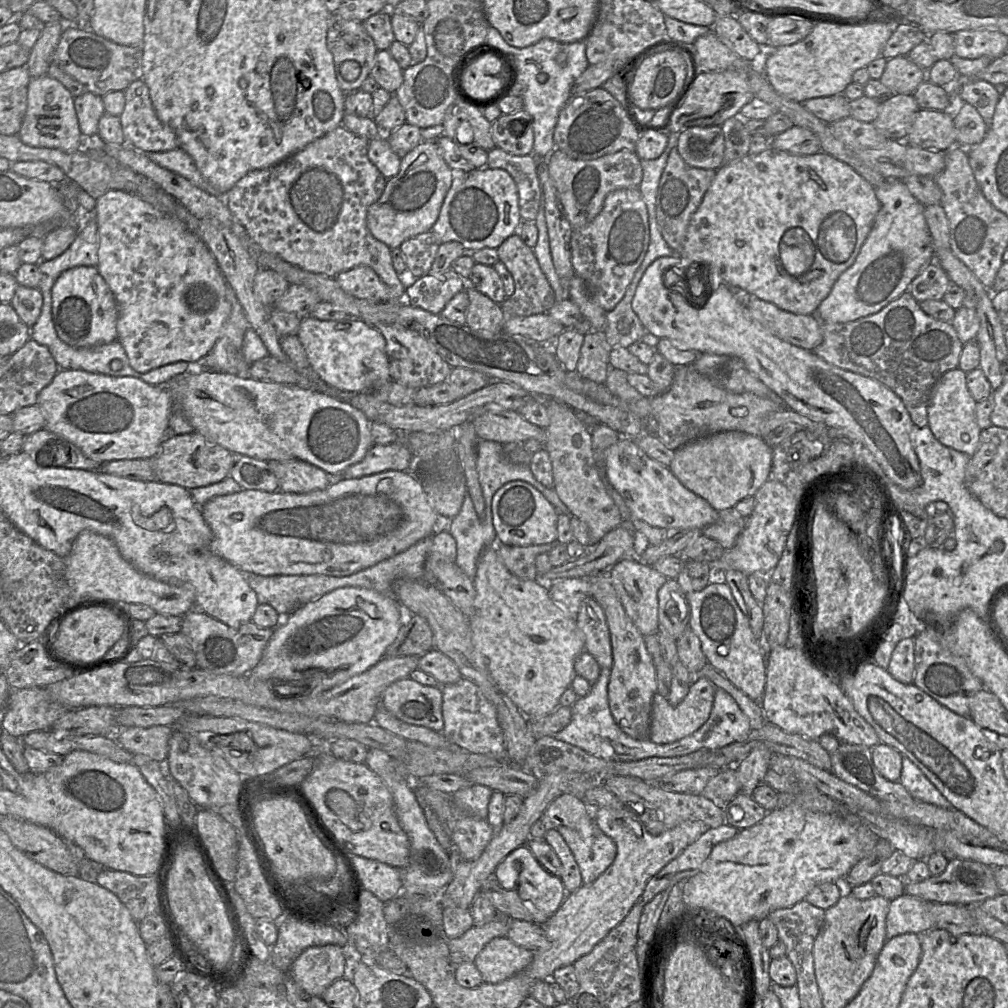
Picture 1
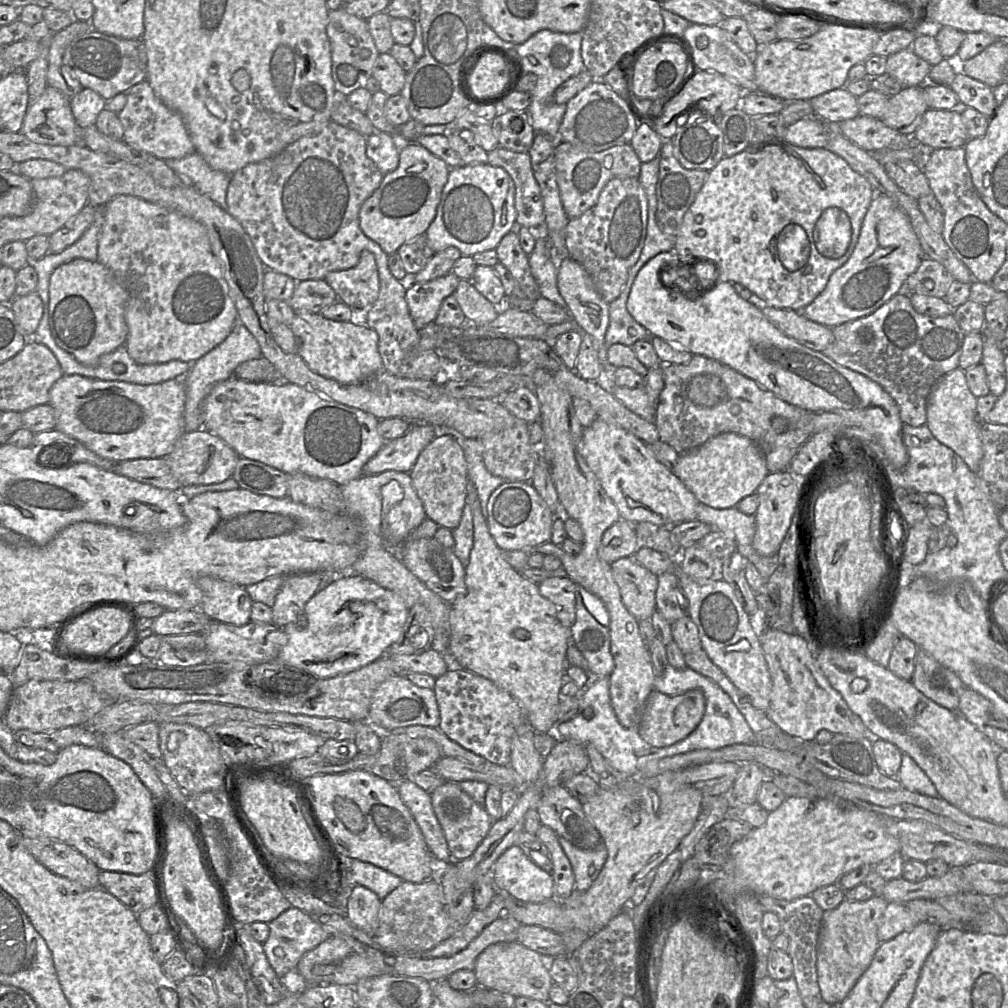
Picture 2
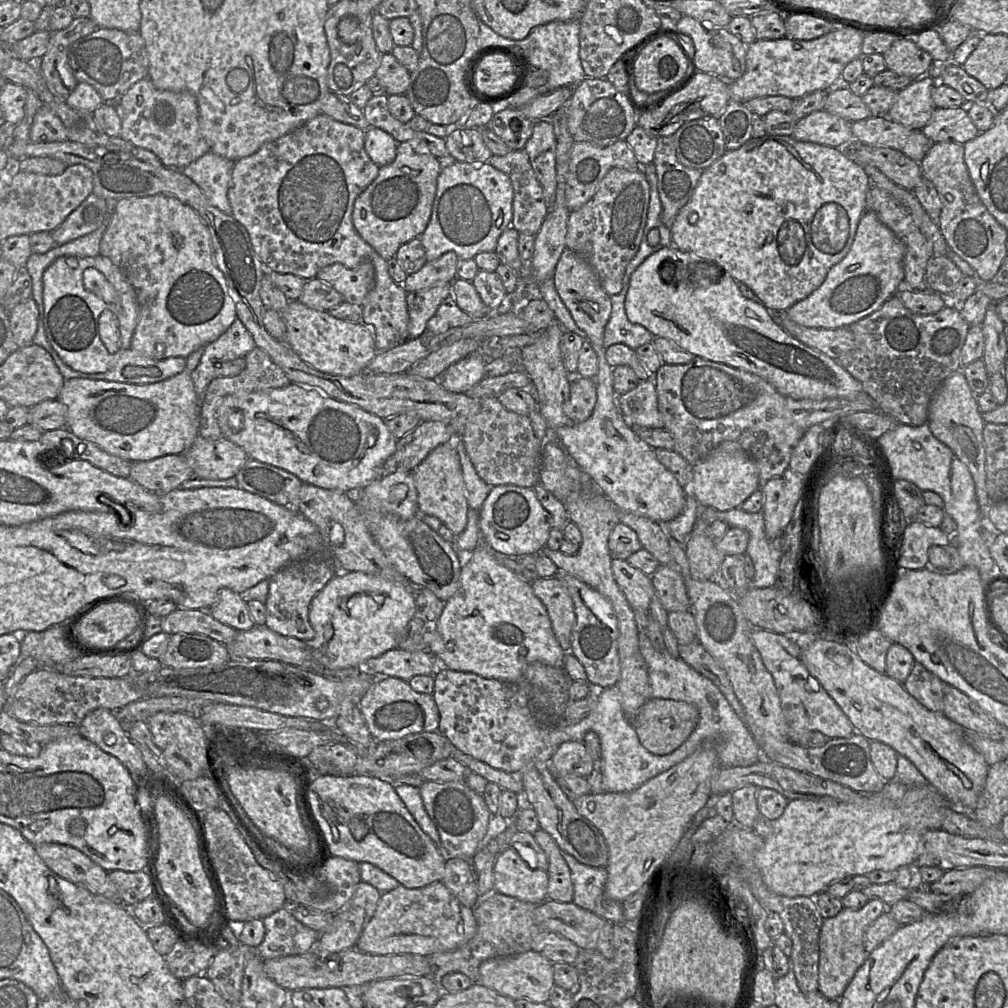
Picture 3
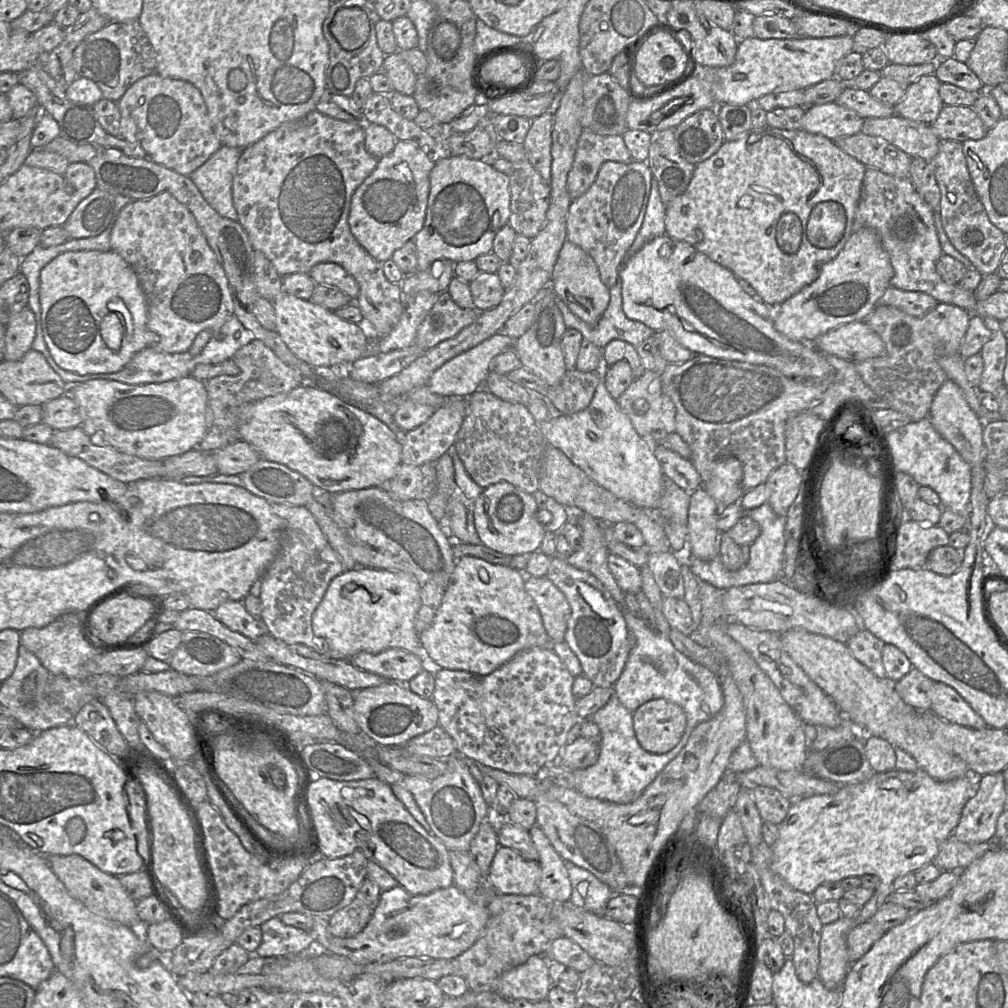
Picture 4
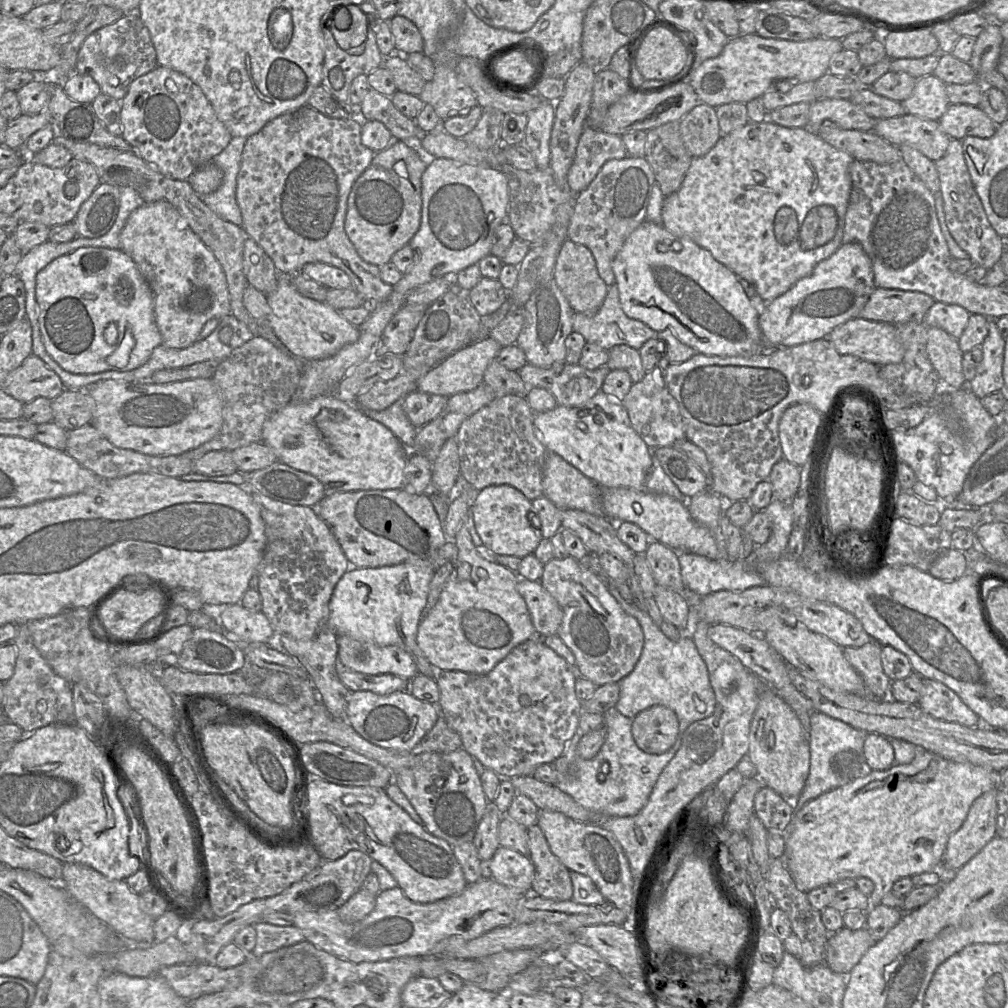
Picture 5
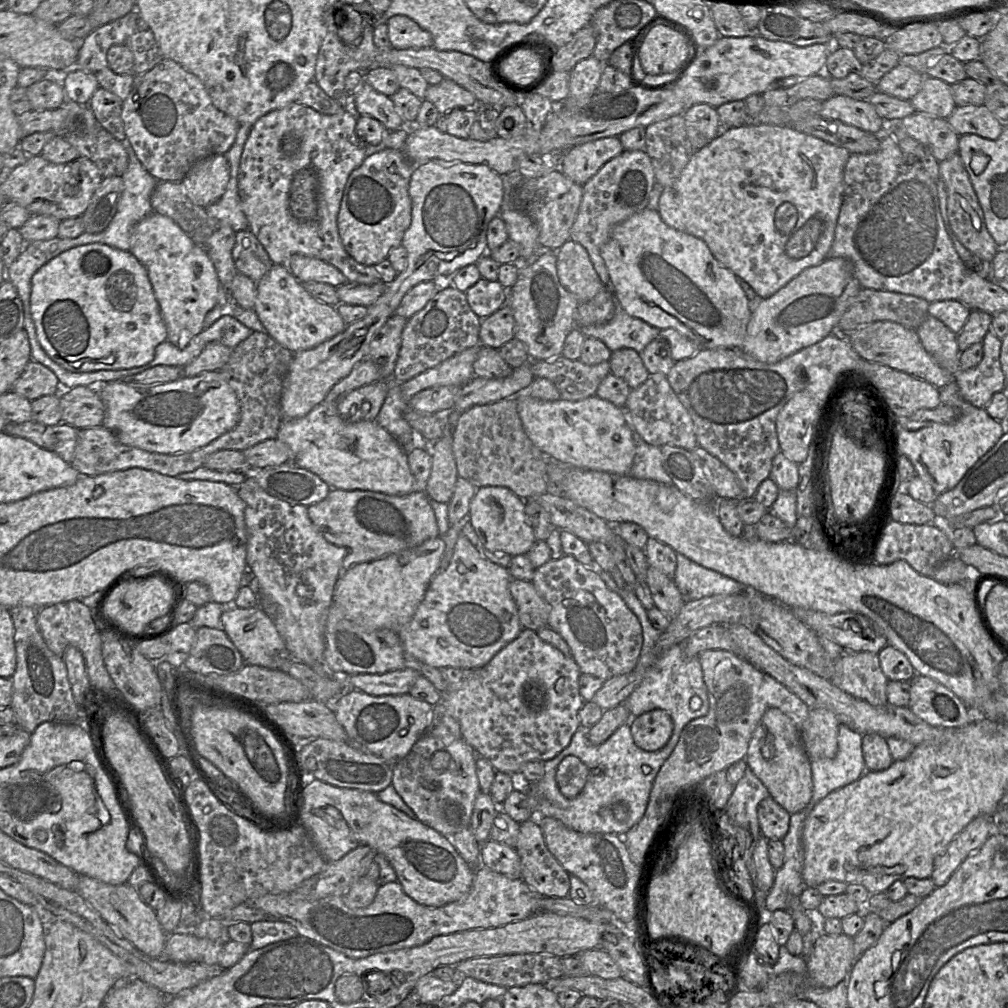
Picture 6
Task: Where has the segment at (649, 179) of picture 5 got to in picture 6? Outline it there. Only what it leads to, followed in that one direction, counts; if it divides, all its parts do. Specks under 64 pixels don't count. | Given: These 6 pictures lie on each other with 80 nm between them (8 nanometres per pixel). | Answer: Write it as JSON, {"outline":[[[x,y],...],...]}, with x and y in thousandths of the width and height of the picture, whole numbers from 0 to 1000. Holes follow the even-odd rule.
{"outline":[[[619,149],[615,154],[604,159],[578,184],[578,194],[571,217],[566,226],[565,238],[576,242],[582,248],[589,267],[600,284],[605,283],[605,274],[600,259],[596,254],[596,247],[604,239],[611,223],[642,206],[650,182],[648,164],[642,152],[639,149]]]}

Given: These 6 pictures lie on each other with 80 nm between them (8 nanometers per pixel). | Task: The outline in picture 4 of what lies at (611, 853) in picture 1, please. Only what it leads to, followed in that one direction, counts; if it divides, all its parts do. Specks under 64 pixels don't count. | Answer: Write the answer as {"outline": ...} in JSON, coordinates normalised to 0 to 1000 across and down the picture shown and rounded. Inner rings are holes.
{"outline":[[[560,853],[560,856],[567,878],[565,895],[598,909],[601,898],[610,885],[584,864],[563,853]]]}

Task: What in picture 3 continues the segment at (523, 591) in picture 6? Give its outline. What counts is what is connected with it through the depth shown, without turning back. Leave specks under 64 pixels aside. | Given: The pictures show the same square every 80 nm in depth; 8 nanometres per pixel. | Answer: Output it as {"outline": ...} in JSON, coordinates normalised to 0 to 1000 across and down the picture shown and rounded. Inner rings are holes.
{"outline":[[[553,570],[535,572],[527,578],[527,581],[543,605],[552,634],[558,644],[564,647],[571,612],[568,595],[563,582]]]}

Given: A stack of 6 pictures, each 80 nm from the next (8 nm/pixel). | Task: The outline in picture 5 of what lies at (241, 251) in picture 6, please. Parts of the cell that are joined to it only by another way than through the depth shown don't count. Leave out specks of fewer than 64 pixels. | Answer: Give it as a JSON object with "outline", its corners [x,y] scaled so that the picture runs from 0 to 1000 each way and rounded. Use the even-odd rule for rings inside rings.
{"outline":[[[247,235],[244,236],[242,241],[241,269],[247,283],[262,292],[272,289],[278,273],[270,257]]]}

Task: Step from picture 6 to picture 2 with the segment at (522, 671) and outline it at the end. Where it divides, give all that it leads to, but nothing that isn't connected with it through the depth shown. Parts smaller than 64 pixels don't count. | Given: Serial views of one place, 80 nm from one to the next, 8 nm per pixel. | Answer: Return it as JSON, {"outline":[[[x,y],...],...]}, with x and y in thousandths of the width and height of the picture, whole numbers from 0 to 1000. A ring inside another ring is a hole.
{"outline":[[[460,664],[444,665],[433,673],[431,687],[437,706],[436,722],[446,734],[495,760],[506,759],[508,730],[513,720],[525,717],[514,695],[492,679]]]}

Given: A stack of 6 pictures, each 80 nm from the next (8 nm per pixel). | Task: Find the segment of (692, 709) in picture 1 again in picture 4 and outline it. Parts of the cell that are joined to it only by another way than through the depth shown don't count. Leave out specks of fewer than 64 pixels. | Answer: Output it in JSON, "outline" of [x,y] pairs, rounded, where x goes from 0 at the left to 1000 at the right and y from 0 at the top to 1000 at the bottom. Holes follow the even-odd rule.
{"outline":[[[646,693],[627,707],[628,722],[635,740],[648,748],[659,748],[675,735],[681,722],[676,700],[661,693]]]}

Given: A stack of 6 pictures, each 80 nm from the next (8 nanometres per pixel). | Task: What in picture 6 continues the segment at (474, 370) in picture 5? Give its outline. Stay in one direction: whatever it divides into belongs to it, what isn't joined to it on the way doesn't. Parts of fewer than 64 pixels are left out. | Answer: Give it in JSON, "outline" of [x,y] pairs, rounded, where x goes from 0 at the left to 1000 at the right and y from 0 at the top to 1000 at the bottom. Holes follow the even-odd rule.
{"outline":[[[476,341],[463,345],[398,380],[399,394],[404,399],[411,391],[424,385],[434,383],[457,384],[470,374],[469,359],[475,346]]]}

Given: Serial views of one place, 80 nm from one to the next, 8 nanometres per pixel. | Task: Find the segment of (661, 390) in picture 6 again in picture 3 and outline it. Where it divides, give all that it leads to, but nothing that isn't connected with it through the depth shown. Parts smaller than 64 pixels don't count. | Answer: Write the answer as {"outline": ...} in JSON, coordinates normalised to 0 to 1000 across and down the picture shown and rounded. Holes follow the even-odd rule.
{"outline":[[[647,374],[635,378],[629,386],[612,392],[612,399],[624,423],[659,425],[653,405],[651,382]]]}

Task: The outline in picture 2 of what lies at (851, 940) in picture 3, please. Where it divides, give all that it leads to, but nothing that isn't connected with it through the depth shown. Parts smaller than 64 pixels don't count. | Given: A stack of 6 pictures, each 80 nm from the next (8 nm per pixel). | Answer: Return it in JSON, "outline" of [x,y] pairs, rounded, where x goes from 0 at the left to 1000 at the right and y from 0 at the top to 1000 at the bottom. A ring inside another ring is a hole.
{"outline":[[[873,888],[859,894],[837,892],[832,899],[817,904],[811,935],[811,974],[816,993],[832,997],[862,959],[873,938],[870,922],[881,895]]]}

